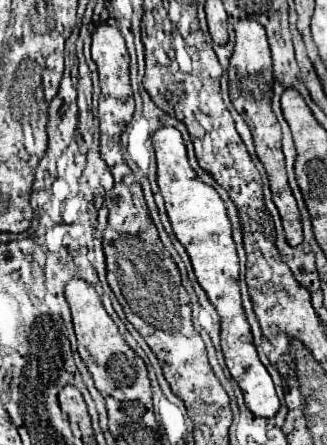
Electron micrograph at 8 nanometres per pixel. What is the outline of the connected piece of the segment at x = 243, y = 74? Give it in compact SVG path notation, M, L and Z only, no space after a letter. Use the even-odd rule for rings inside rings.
M238 20L234 26L234 32L236 32L236 44L234 44L234 52L232 52L230 68L228 68L230 100L252 132L258 160L266 168L270 190L272 190L272 200L274 200L274 204L280 212L280 218L282 218L286 242L290 246L300 246L302 244L300 212L298 212L296 200L292 196L292 190L288 186L288 178L286 178L286 170L284 170L284 154L280 150L282 132L280 132L276 116L272 114L272 108L270 108L274 76L272 76L272 58L270 58L270 46L266 40L266 30L256 20ZM258 78L260 78L260 86L258 86Z

